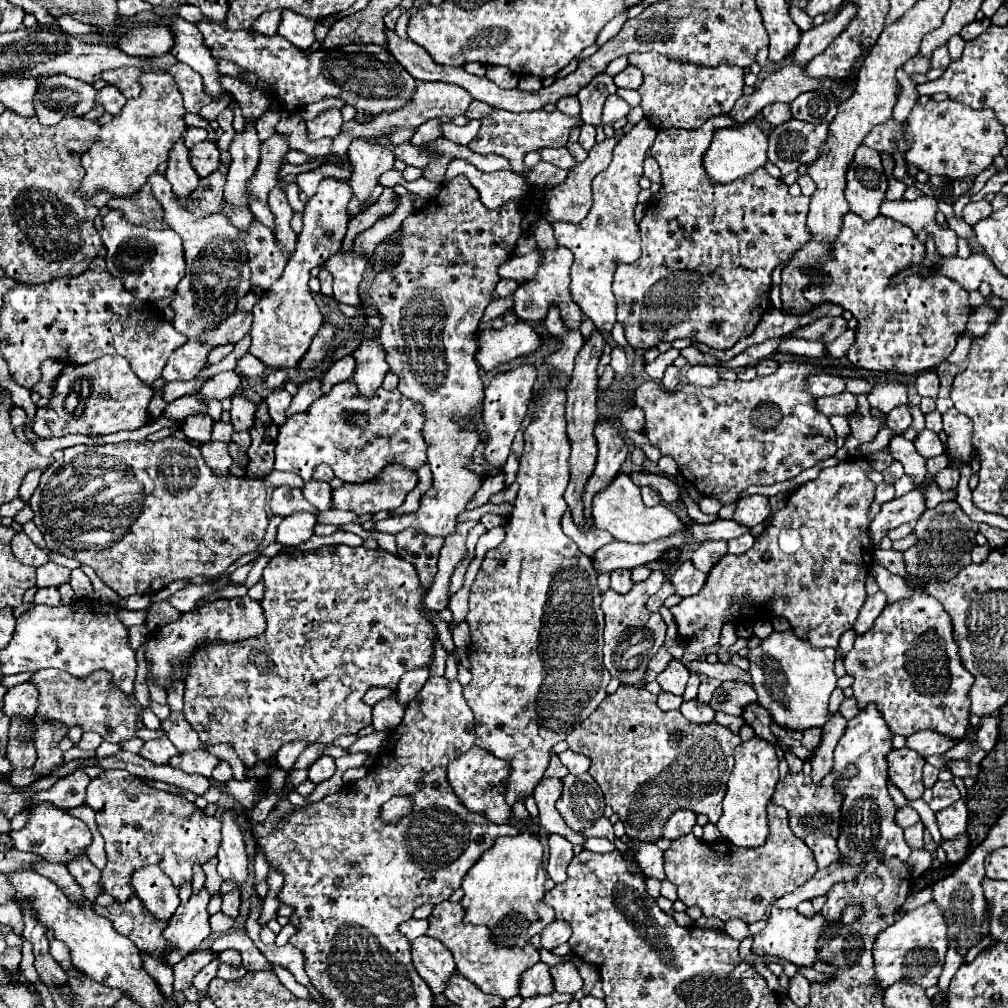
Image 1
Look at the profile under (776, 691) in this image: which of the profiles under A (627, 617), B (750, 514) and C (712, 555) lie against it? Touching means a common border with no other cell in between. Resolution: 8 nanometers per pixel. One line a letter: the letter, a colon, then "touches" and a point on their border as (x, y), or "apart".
A: apart
B: apart
C: apart

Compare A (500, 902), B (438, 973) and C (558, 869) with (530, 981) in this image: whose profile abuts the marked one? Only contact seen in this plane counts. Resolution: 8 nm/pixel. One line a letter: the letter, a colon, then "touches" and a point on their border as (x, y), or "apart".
A: apart
B: apart
C: apart

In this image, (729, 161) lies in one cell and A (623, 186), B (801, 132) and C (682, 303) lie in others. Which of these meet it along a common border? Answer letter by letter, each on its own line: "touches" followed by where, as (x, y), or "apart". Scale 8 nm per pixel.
A: apart
B: touches (767, 145)
C: touches (727, 182)

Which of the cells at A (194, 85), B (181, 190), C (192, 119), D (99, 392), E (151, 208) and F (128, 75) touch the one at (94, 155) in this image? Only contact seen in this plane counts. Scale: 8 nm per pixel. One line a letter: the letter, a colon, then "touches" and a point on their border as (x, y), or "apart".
A: touches (178, 89)
B: touches (172, 147)
C: touches (184, 120)
D: apart
E: touches (132, 196)
F: touches (141, 88)

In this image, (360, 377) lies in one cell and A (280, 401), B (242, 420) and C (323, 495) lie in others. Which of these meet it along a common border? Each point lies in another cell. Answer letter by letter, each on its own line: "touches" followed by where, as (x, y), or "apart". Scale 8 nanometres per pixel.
A: apart
B: apart
C: apart

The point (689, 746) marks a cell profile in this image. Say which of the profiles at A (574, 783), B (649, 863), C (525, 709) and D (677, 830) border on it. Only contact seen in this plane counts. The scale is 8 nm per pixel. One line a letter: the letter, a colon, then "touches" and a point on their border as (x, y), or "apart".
A: touches (598, 786)
B: touches (644, 841)
C: touches (586, 717)
D: touches (674, 812)

